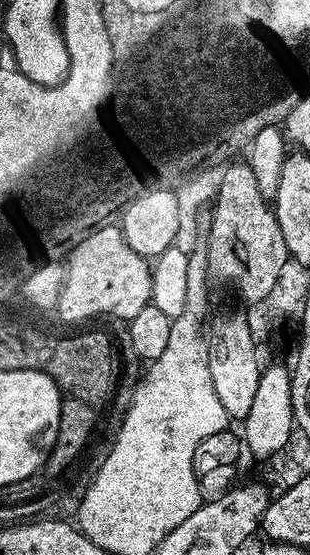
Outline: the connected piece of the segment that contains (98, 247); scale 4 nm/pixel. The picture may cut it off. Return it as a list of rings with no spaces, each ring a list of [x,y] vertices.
[[[119,225],[96,228],[74,247],[66,259],[58,313],[68,322],[84,322],[99,314],[130,320],[149,306],[151,300],[152,266],[149,259],[126,244]]]

